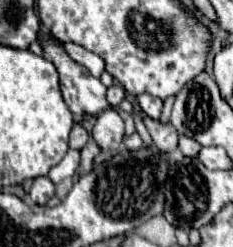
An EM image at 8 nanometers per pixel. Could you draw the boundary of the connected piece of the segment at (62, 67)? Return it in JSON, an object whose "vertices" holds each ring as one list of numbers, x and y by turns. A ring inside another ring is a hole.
{"vertices":[[57,40,43,42,43,56,55,64,63,100,75,116,97,116,109,106,105,100,107,88,89,72,85,72,85,66,73,62]]}

